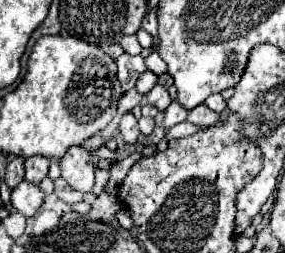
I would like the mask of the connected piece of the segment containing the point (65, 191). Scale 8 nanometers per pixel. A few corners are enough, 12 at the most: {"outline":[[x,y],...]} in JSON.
{"outline":[[55,179],[55,195],[73,205],[85,199],[83,193],[63,181]]}

